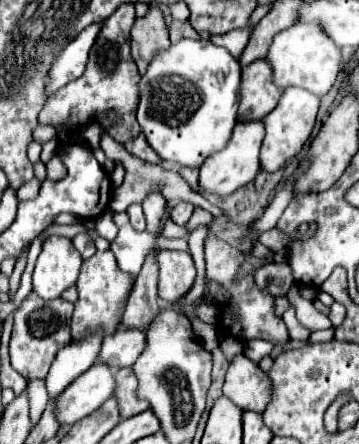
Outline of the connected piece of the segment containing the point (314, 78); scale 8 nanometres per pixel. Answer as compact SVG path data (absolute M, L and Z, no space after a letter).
M295 23L275 35L265 61L271 63L273 81L279 89L295 85L307 89L317 97L323 97L333 87L341 69L341 49L325 35L325 31L317 23Z

